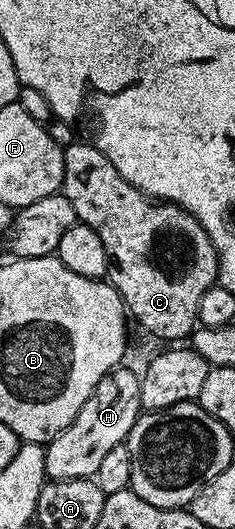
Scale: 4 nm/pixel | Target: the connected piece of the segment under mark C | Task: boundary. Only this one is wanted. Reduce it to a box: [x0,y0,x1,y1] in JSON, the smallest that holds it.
[60,142,218,343]

